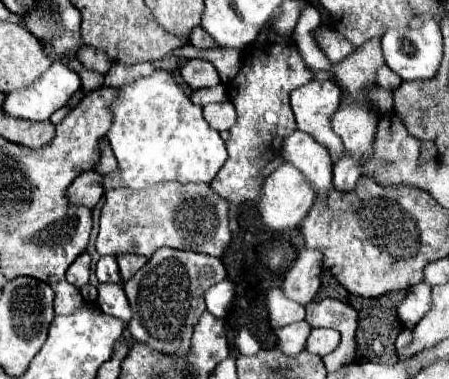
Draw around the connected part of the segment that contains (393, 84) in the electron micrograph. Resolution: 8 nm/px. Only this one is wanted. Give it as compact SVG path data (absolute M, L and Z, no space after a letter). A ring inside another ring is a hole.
M380 67L378 73L376 73L376 83L378 83L380 87L386 87L386 89L394 91L394 89L402 83L402 79L400 79L390 67Z

